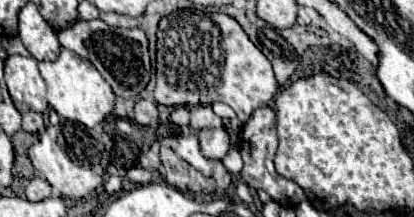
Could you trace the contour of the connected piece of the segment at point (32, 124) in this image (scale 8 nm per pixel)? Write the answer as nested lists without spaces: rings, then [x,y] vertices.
[[[25,112],[25,114],[23,114],[21,130],[35,134],[35,132],[39,132],[41,128],[43,128],[43,116],[41,116],[41,114],[37,114],[37,112]]]

